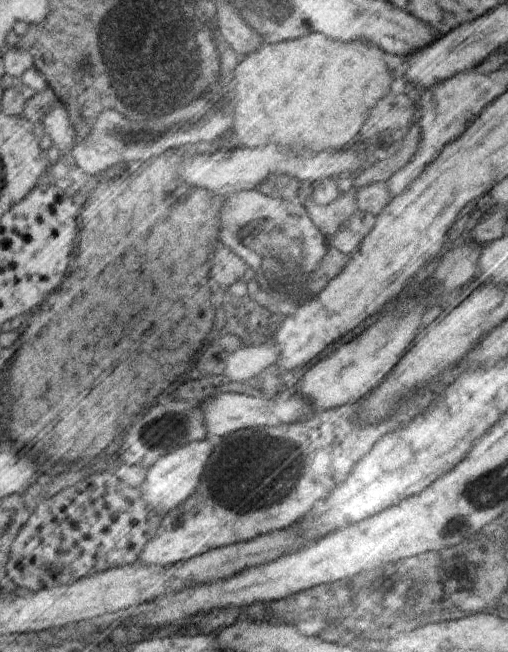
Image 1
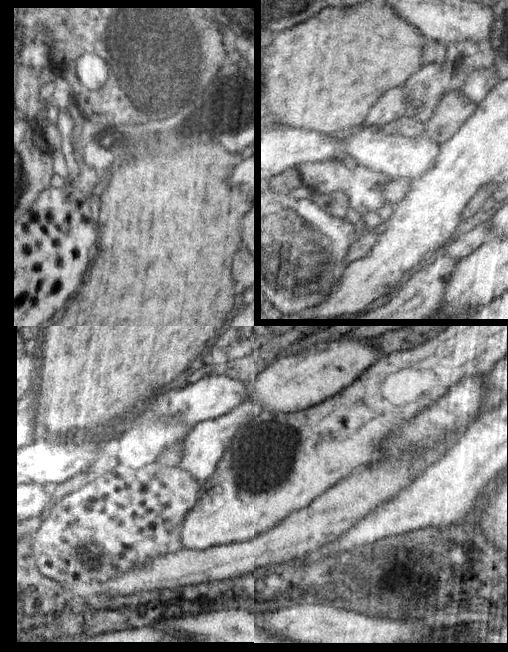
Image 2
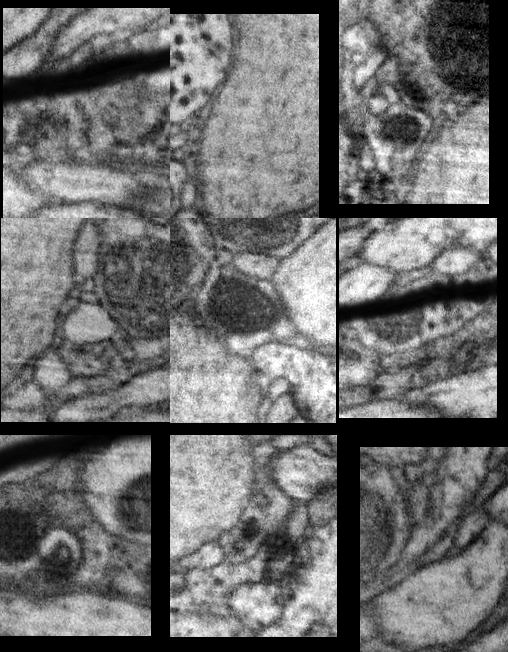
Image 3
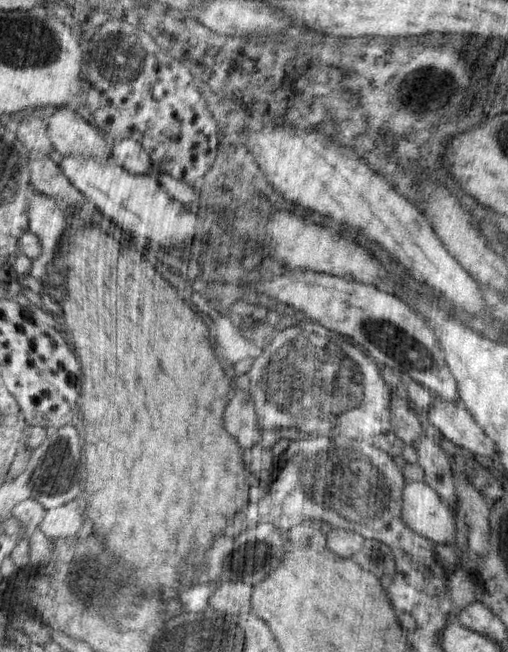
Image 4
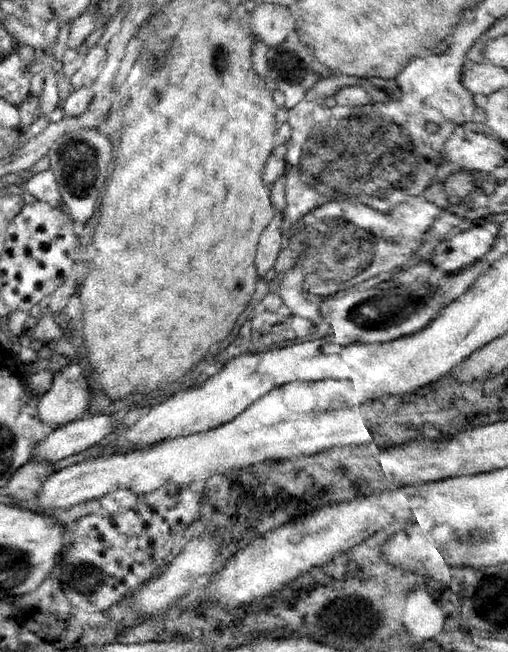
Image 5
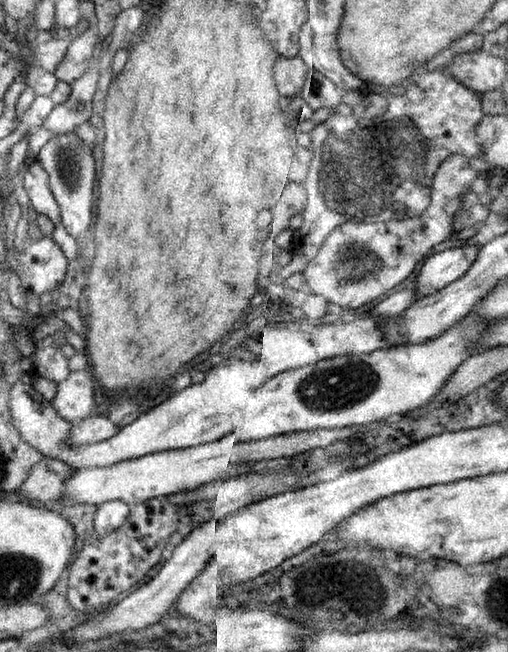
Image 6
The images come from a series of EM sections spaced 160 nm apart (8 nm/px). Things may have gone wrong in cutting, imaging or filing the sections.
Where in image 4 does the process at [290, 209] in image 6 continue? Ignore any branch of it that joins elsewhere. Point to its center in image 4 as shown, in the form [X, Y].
[240, 417]

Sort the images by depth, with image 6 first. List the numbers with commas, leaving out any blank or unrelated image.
6, 5, 4, 3, 2, 1

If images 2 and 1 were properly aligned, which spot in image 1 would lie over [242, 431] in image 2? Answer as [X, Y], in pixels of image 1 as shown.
[233, 446]

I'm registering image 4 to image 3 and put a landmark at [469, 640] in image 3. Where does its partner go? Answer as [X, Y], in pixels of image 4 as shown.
[431, 318]

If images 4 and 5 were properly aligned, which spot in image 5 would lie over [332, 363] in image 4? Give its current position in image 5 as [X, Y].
[329, 267]

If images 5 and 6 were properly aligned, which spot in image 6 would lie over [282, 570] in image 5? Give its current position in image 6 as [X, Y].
[269, 539]

